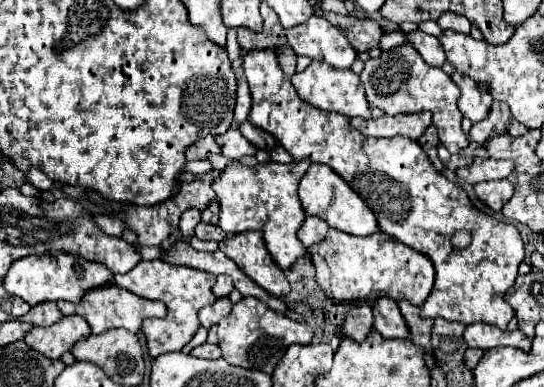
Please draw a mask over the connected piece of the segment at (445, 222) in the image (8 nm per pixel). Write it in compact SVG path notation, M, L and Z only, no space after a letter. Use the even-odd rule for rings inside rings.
M273 49L247 51L243 55L243 69L245 69L245 77L249 83L251 95L253 95L249 123L271 133L287 149L287 153L293 155L295 161L309 159L311 163L329 165L373 209L373 213L379 221L379 231L387 233L389 237L405 243L407 247L411 247L415 251L425 253L433 261L435 271L437 271L435 285L433 285L433 291L429 293L427 301L421 305L421 317L431 317L431 319L443 317L443 319L459 321L465 325L481 321L481 323L495 325L499 329L507 327L507 323L511 321L511 317L515 313L513 313L511 305L505 303L503 295L513 285L513 281L517 277L517 267L525 257L523 241L521 241L521 235L515 225L501 223L501 221L485 215L483 211L475 209L461 185L449 181L437 169L433 169L433 163L429 161L429 157L425 155L425 151L421 149L421 145L417 141L413 141L409 137L389 137L389 139L365 137L355 127L351 127L349 119L343 117L341 113L321 111L317 107L305 103L303 99L299 99L289 77L283 75ZM457 231L471 233L469 247L465 247L465 249L453 247L451 237Z

